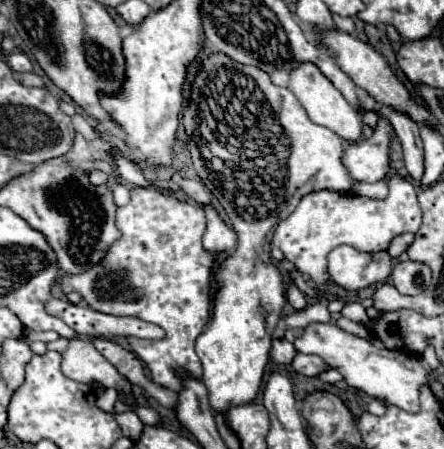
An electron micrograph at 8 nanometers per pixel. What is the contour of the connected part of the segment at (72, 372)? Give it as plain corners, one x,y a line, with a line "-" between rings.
70,339
70,345
62,355
62,373
84,385
114,387
122,395
132,395
132,383
106,361
92,343
82,339

